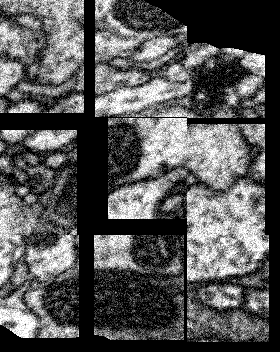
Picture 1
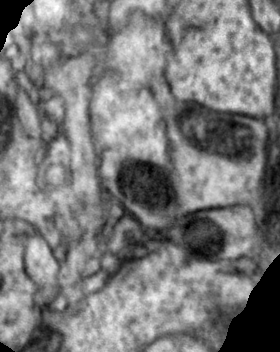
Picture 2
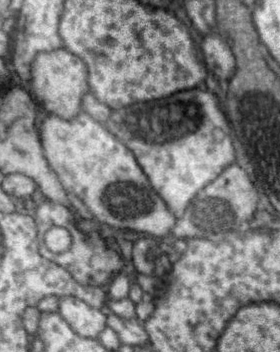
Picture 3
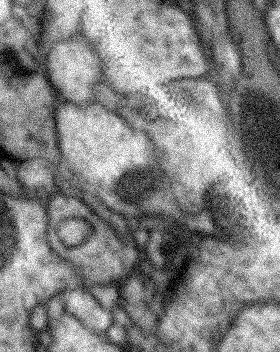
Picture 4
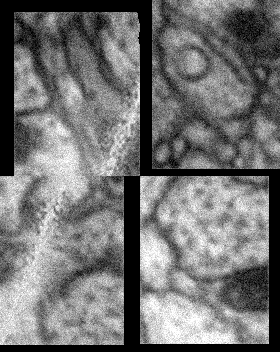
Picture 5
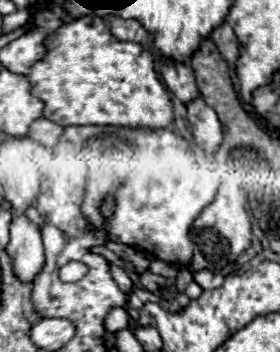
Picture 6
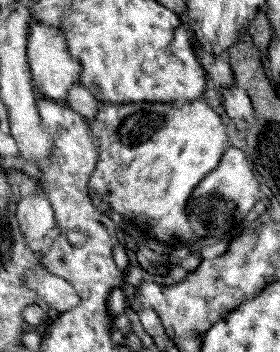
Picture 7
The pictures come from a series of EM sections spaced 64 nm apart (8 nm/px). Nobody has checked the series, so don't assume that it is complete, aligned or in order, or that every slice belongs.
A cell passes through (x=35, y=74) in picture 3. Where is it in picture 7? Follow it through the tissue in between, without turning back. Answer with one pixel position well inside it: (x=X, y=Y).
(x=52, y=70)

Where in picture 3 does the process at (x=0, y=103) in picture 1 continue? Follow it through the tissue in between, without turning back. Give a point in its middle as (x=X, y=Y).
(x=131, y=332)

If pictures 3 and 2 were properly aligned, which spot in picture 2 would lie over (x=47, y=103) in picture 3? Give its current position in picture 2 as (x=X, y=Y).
(x=118, y=55)

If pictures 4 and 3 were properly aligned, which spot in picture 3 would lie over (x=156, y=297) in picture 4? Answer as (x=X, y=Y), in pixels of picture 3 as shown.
(x=145, y=296)

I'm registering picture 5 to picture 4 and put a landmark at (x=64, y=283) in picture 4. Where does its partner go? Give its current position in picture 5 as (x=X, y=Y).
(x=186, y=118)

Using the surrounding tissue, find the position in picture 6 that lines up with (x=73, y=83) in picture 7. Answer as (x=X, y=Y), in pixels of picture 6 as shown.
(x=32, y=118)

